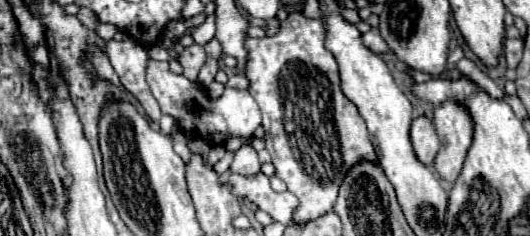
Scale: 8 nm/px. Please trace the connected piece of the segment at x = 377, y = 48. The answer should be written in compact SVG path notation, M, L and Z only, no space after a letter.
M372 27L368 33L364 33L364 39L366 39L366 45L368 45L374 53L390 53L390 47L388 47L388 43L382 39L378 27Z

